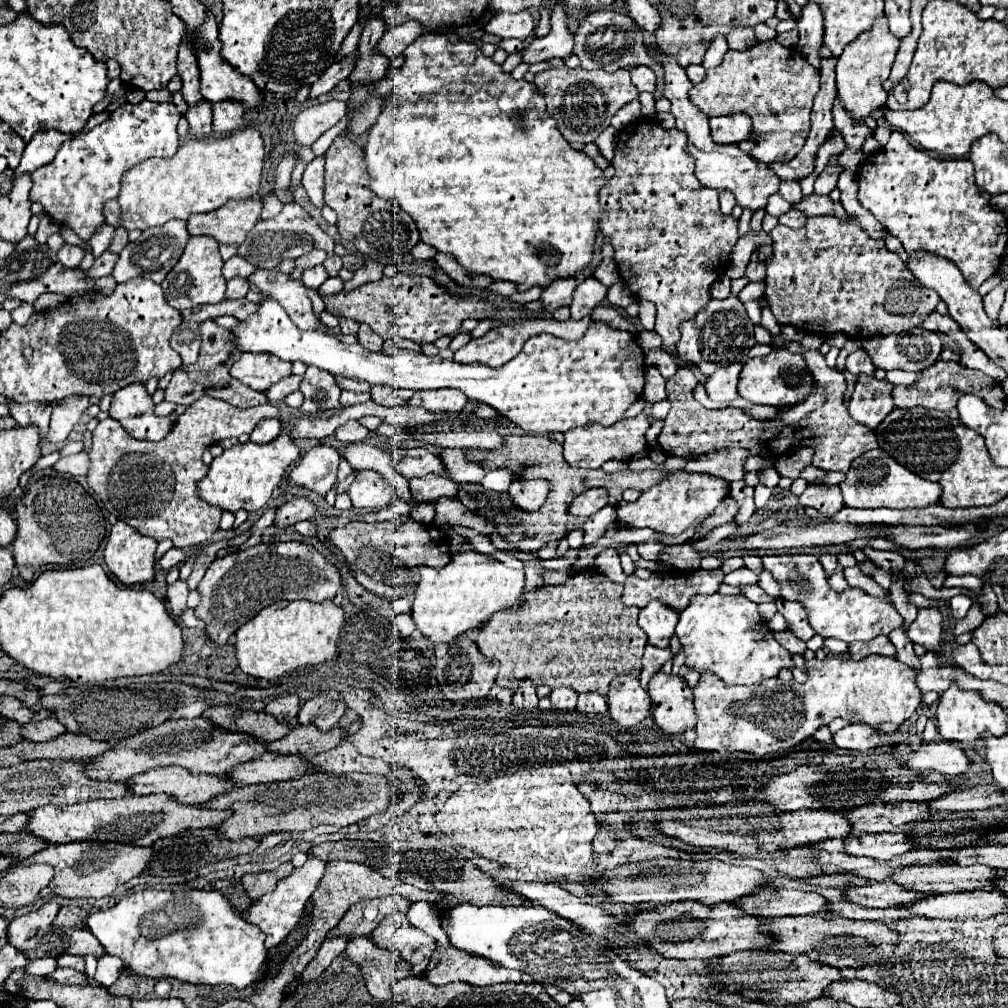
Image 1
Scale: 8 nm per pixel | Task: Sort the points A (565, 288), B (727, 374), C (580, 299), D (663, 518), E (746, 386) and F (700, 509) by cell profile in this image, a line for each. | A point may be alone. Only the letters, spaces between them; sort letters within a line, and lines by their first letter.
A
B
C
D F
E

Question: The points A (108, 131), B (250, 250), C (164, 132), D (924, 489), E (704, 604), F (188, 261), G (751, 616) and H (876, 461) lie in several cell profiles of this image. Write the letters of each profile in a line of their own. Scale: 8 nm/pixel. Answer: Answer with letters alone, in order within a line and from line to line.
A C
B
D H
E G
F

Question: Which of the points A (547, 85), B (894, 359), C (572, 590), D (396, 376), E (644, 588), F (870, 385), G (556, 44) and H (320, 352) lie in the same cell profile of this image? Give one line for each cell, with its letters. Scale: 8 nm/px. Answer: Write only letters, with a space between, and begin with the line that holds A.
A
B
C
D H
E
F
G

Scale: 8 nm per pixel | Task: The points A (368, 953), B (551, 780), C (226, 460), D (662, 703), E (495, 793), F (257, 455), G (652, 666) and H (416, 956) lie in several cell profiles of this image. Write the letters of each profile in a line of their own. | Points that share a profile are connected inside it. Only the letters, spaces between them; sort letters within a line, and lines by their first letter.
A
B E
C F
D
G
H

